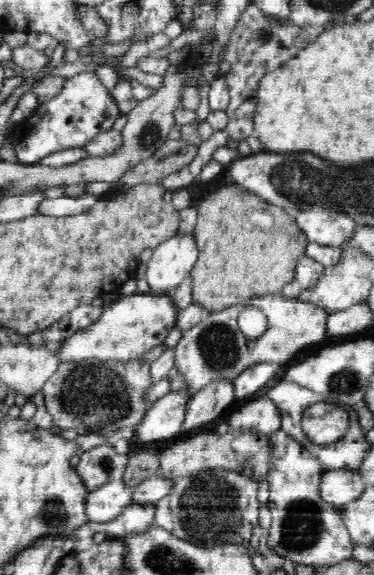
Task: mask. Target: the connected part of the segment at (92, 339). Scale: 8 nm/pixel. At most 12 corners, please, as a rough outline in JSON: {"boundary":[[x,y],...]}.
{"boundary":[[170,293],[123,295],[56,346],[61,364],[135,360],[177,325]]}

